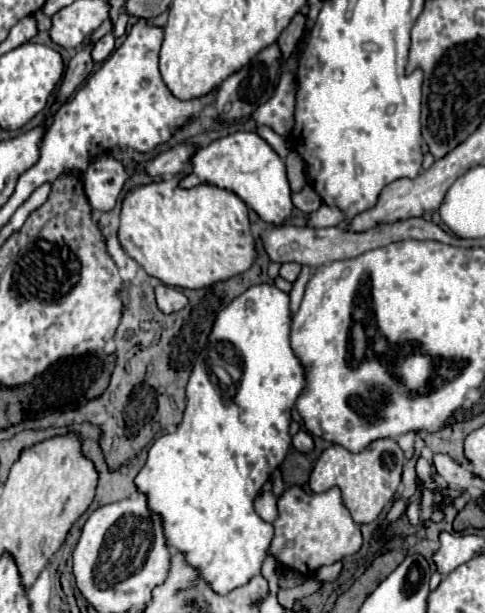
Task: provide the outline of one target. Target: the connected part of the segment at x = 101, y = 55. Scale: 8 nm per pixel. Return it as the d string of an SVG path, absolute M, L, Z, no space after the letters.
M109 33L95 43L91 57L93 57L93 61L105 61L113 53L113 49L115 49L115 37L113 37L113 33Z

